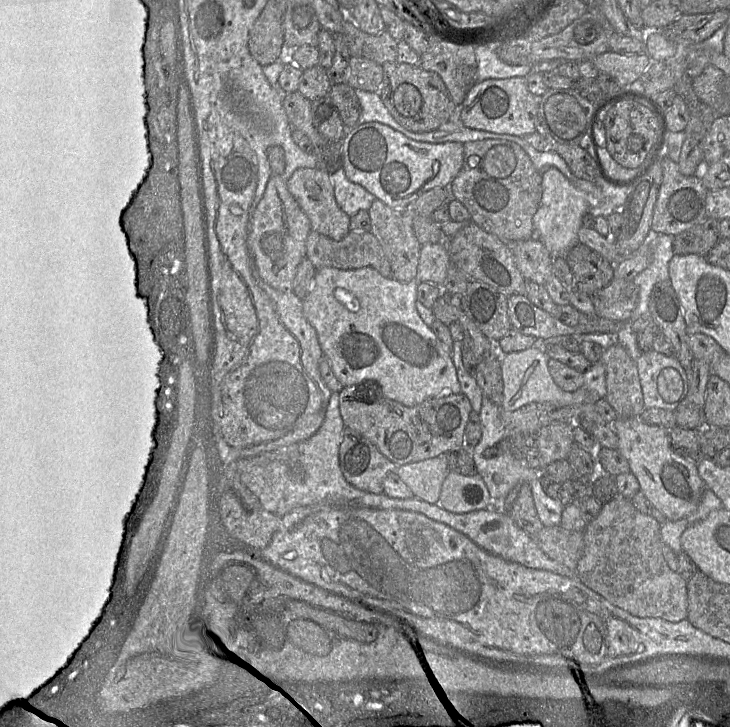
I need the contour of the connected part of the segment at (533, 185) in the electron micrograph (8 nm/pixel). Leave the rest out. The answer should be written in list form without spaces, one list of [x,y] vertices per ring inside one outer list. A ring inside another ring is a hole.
[[[484,139],[477,141],[469,141],[463,143],[464,157],[463,165],[459,173],[453,179],[449,186],[451,198],[454,198],[462,203],[470,214],[470,220],[484,231],[495,235],[502,241],[525,241],[533,237],[533,216],[536,213],[542,195],[542,174],[538,171],[527,153],[515,142],[502,139]]]

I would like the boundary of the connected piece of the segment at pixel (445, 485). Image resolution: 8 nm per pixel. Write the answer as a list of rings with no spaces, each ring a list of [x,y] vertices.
[[[449,471],[442,483],[438,505],[446,511],[463,514],[487,509],[492,500],[478,473],[465,476]]]

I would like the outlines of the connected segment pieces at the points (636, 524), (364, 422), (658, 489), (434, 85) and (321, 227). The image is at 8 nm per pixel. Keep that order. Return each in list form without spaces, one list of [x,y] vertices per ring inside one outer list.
[[[615,497],[604,504],[599,514],[586,524],[583,531],[584,550],[576,574],[588,588],[633,616],[661,618],[676,623],[687,617],[687,580],[666,564],[662,555],[660,526],[650,514],[638,511],[631,500]]]
[[[351,385],[344,387],[339,393],[339,411],[344,426],[359,433],[374,444],[377,449],[397,467],[409,463],[419,462],[429,458],[438,457],[445,453],[466,447],[466,426],[472,407],[469,399],[463,393],[439,395],[425,400],[415,406],[405,406],[397,401],[387,398],[368,397],[365,393],[370,385]]]
[[[639,417],[618,418],[611,426],[618,437],[617,450],[627,459],[630,472],[639,483],[639,491],[643,493],[651,506],[660,511],[666,521],[679,520],[694,512],[706,486],[698,474],[697,462],[682,457],[672,449],[669,430],[661,426],[647,424]]]
[[[386,62],[382,67],[379,96],[392,117],[405,129],[414,133],[436,130],[455,112],[457,106],[437,73],[409,63]]]
[[[318,167],[298,168],[286,183],[289,192],[307,215],[312,230],[336,241],[341,240],[350,232],[350,216],[340,208],[335,199],[330,174]]]

